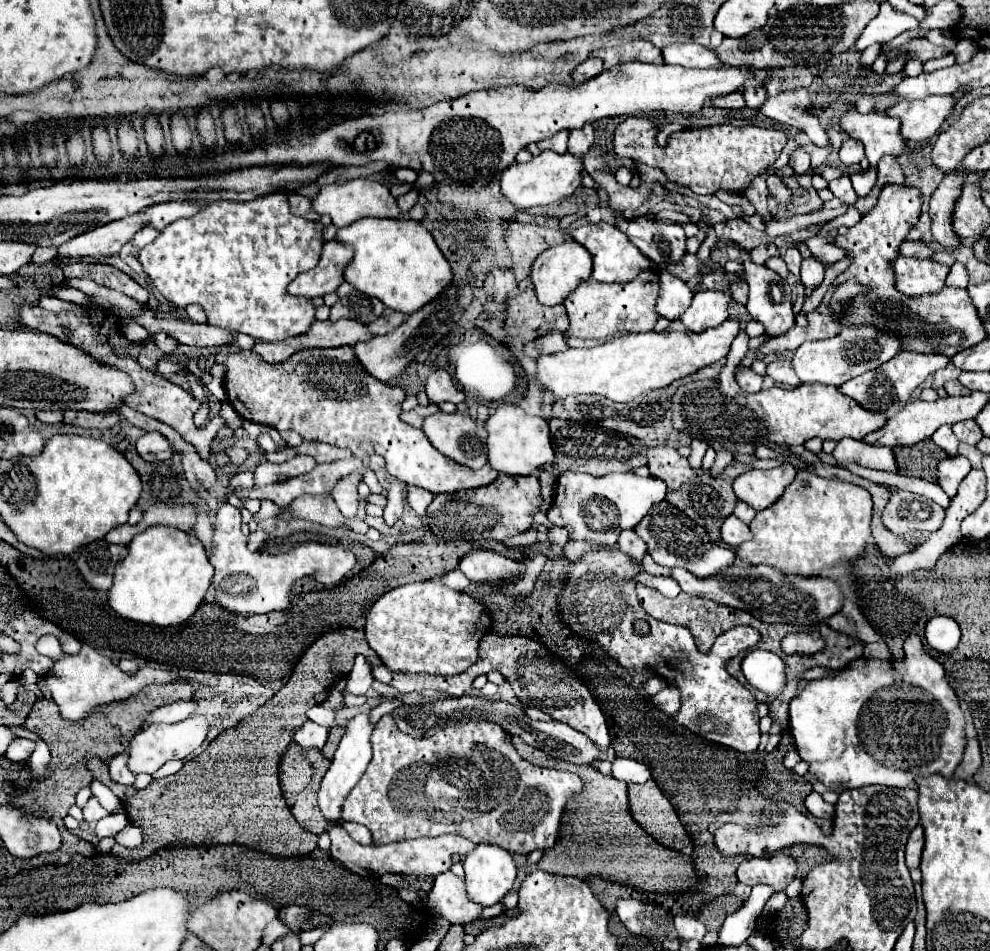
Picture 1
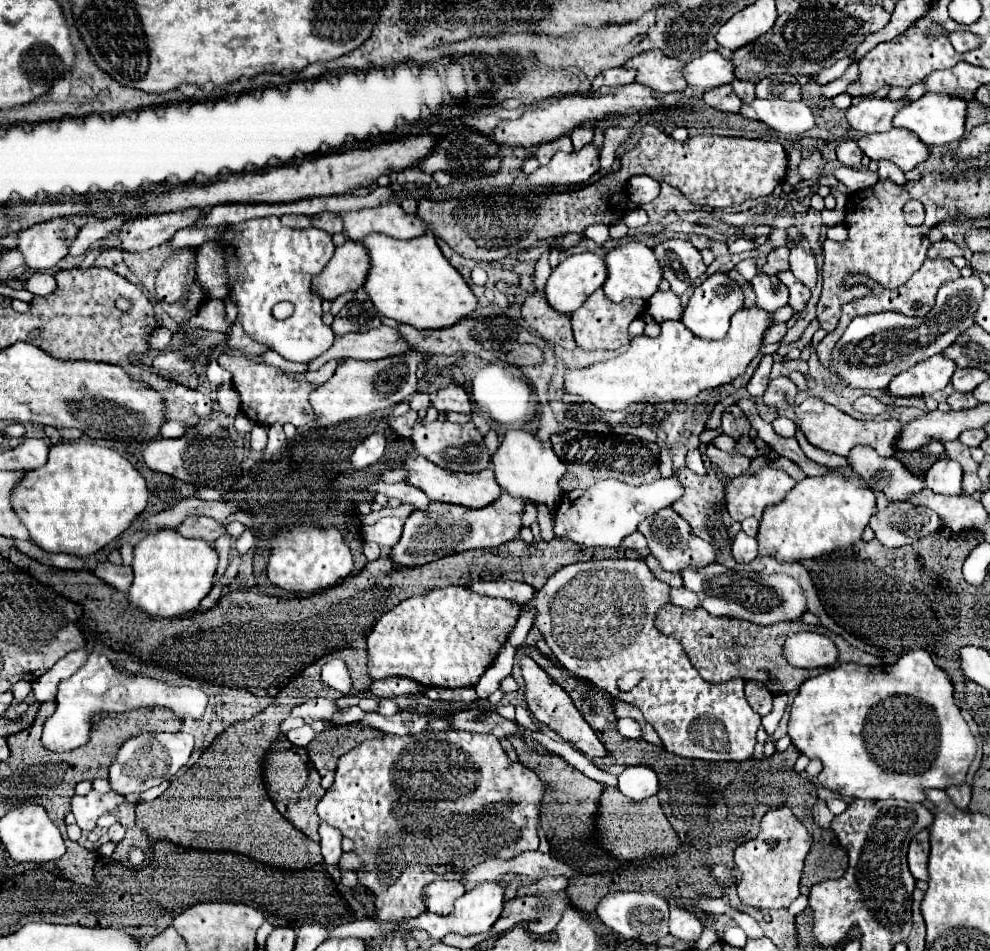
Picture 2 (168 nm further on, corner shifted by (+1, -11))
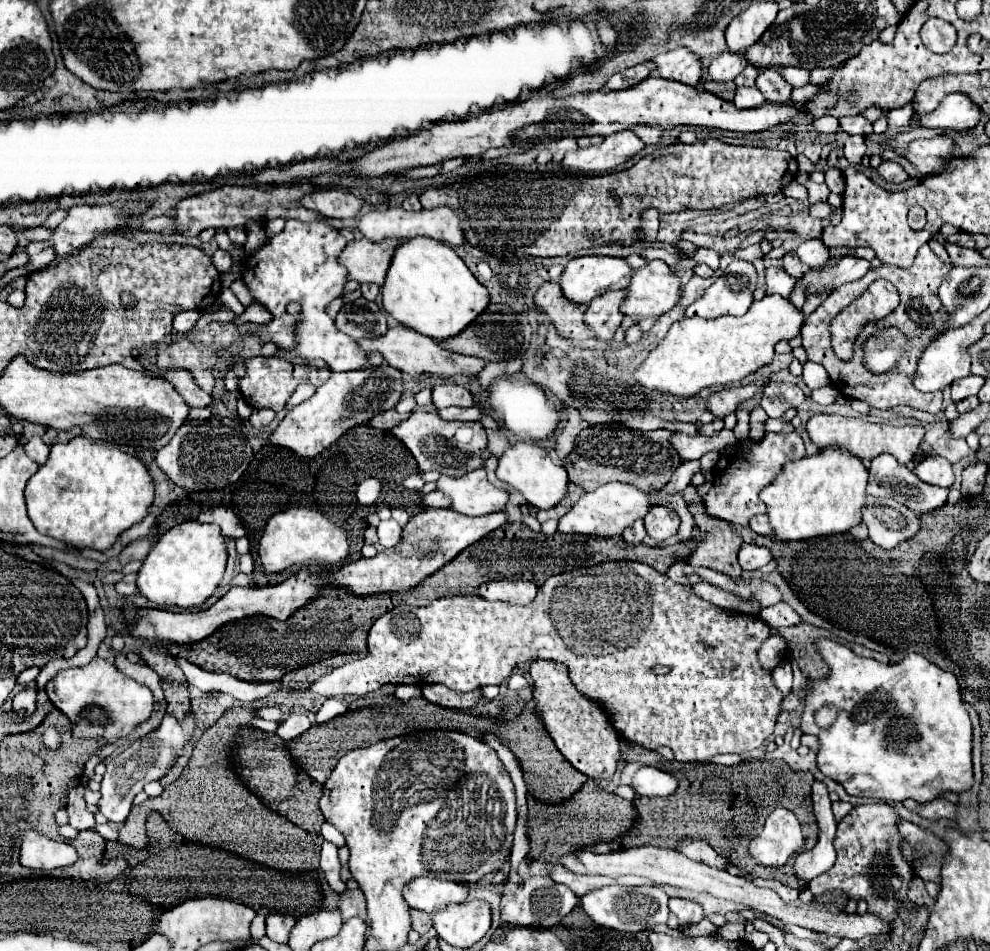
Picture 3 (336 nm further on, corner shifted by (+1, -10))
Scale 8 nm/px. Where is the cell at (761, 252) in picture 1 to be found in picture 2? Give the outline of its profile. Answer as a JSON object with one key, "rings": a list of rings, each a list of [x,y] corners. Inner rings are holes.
{"rings":[[[786,246],[772,250],[772,252],[768,254],[768,262],[766,262],[766,266],[762,268],[762,272],[776,276],[776,274],[788,270],[788,252],[790,252],[790,250],[788,250]]]}

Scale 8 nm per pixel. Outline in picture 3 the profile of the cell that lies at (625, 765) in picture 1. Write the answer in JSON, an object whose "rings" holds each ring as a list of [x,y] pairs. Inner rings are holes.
{"rings":[[[640,767],[634,777],[630,787],[636,791],[638,797],[642,795],[654,795],[654,797],[666,797],[676,791],[676,779],[670,773],[658,771],[654,767]]]}

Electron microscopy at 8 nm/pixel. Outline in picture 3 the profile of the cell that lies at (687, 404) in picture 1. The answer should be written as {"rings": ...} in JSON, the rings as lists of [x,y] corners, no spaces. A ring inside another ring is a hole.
{"rings":[[[814,415],[806,423],[806,431],[812,439],[812,443],[824,451],[832,445],[848,449],[854,457],[858,459],[874,459],[880,453],[890,453],[896,457],[900,463],[910,463],[914,455],[918,453],[918,445],[924,437],[924,427],[922,425],[882,425],[882,423],[870,423],[864,419],[852,419],[852,417],[842,417],[842,415]]]}

